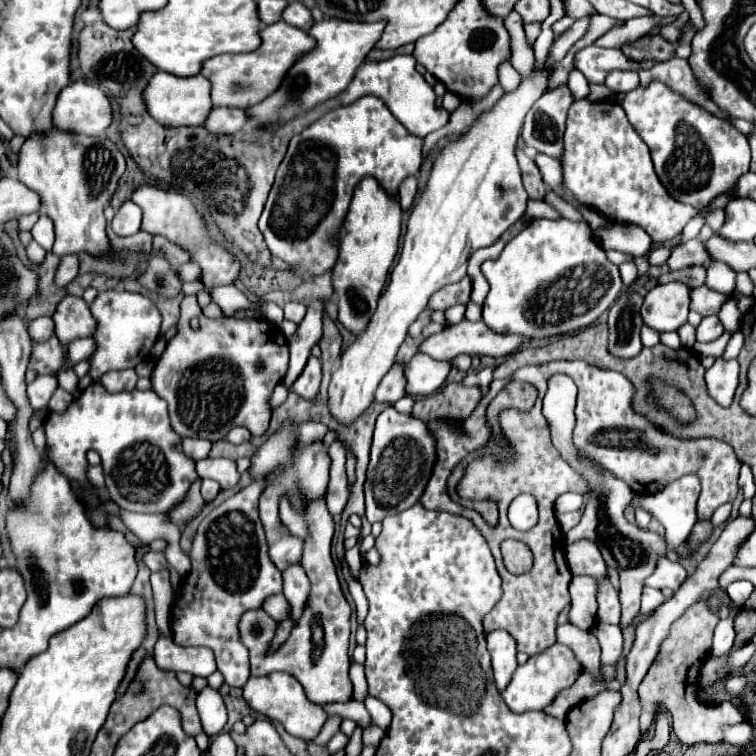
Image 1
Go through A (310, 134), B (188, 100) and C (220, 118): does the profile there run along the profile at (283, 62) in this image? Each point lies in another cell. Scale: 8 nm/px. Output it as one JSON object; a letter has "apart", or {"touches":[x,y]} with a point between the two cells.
{"A":"apart","B":{"touches":[210,88]},"C":{"touches":[230,106]}}

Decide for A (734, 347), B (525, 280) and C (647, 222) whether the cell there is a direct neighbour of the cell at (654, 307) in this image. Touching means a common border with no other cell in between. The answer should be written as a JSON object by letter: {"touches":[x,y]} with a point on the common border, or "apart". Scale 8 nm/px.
{"A":"apart","B":"apart","C":"apart"}

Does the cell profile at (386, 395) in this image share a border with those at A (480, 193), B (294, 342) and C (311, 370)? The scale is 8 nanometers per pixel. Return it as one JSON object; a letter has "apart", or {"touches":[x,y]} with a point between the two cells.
{"A":{"touches":[381,380]},"B":"apart","C":"apart"}

